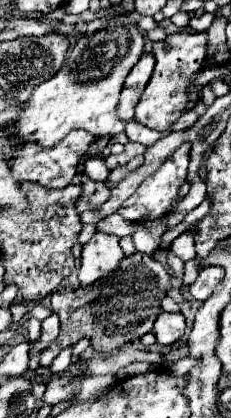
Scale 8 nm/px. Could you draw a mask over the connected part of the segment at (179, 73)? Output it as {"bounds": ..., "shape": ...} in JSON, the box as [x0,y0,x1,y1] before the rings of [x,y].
{"bounds":[137,32,207,126],"shape":[[[177,32],[169,34],[165,40],[153,44],[153,56],[157,60],[153,76],[137,104],[137,118],[145,126],[171,126],[189,104],[189,86],[193,82],[193,76],[197,76],[203,70],[203,62],[207,58],[207,34],[191,34],[191,32]]]}

